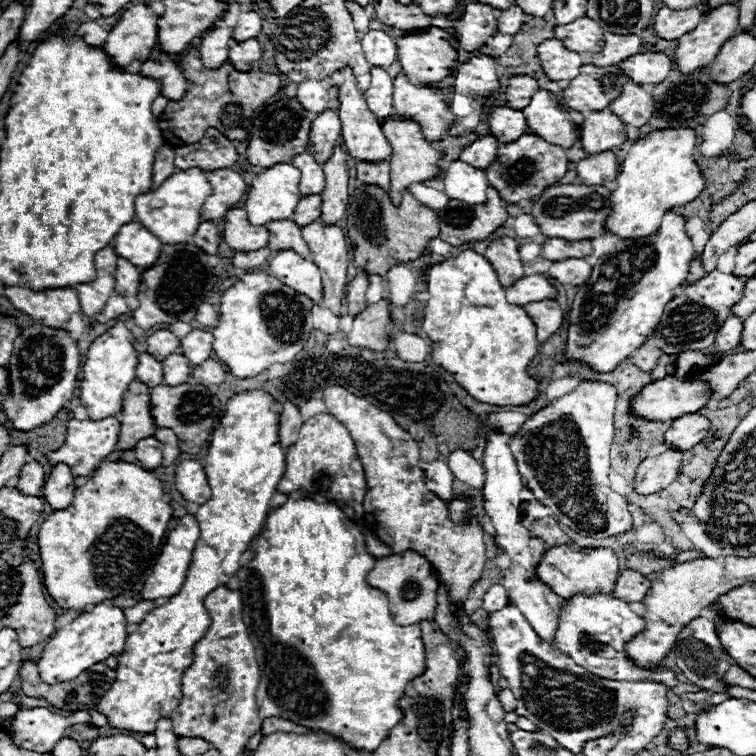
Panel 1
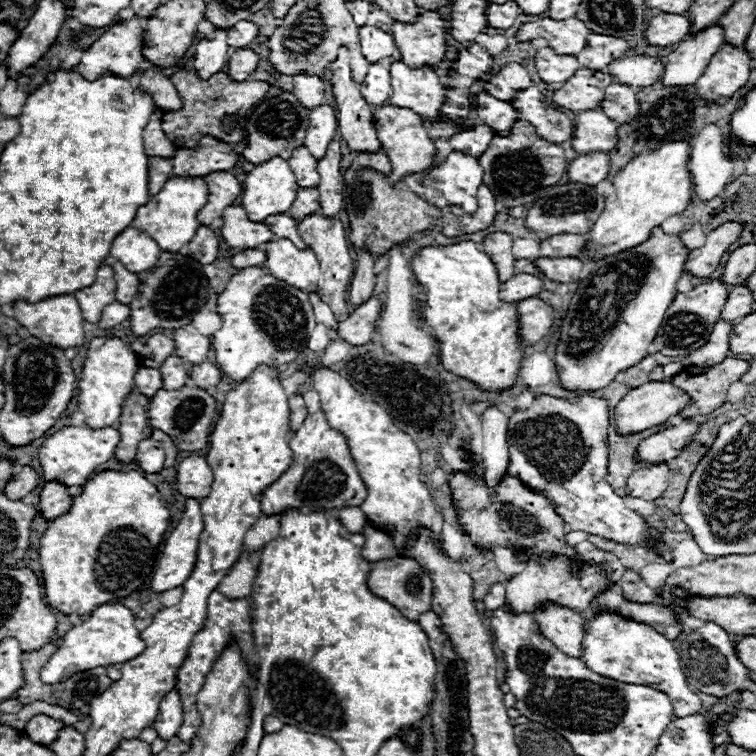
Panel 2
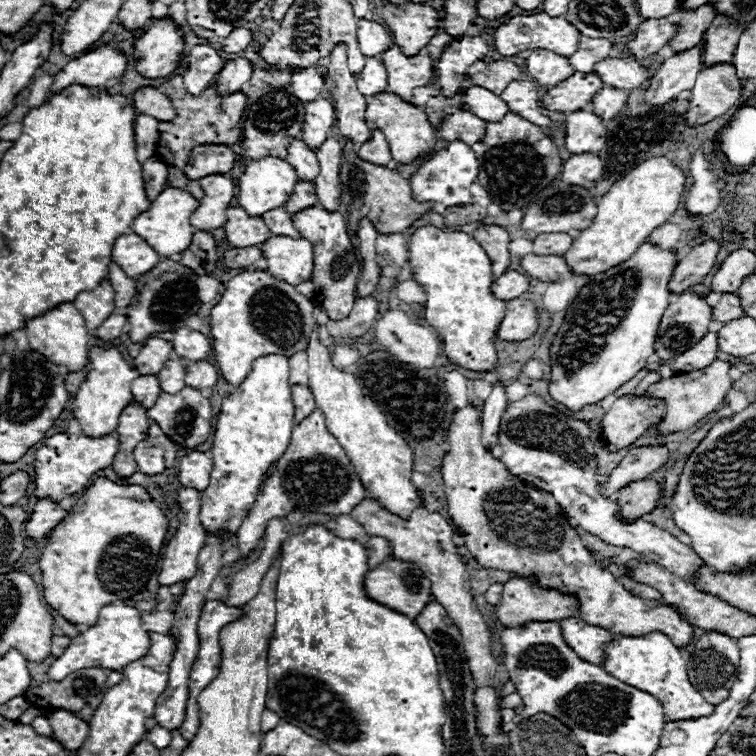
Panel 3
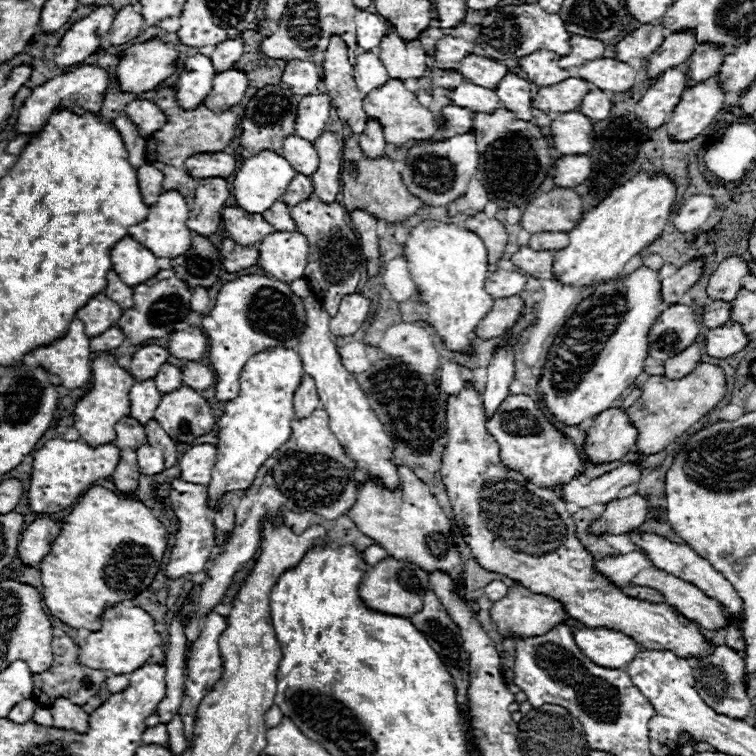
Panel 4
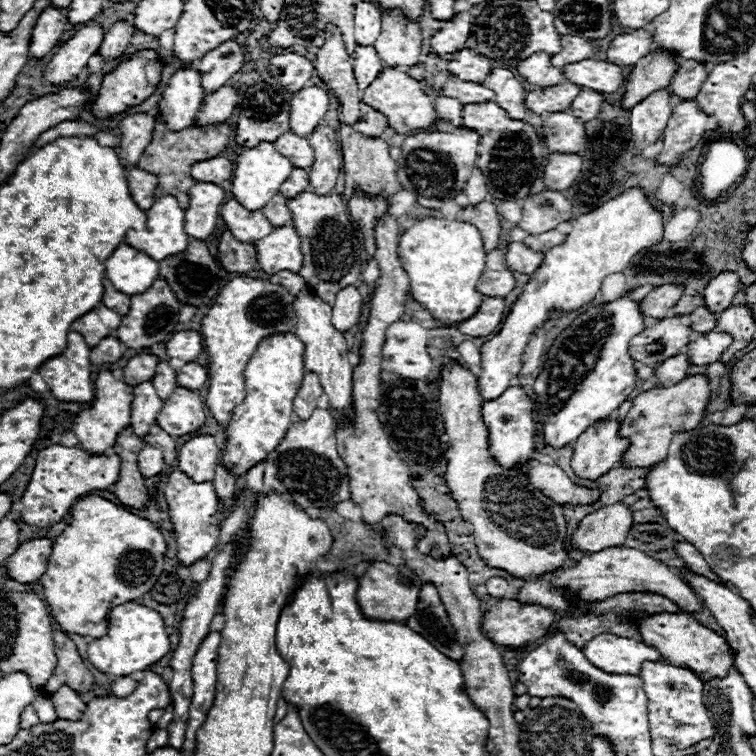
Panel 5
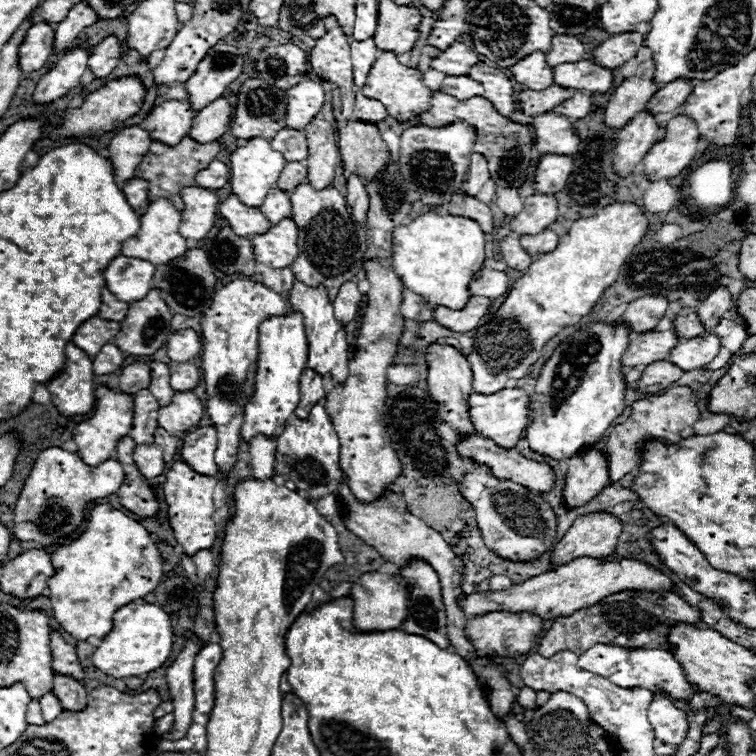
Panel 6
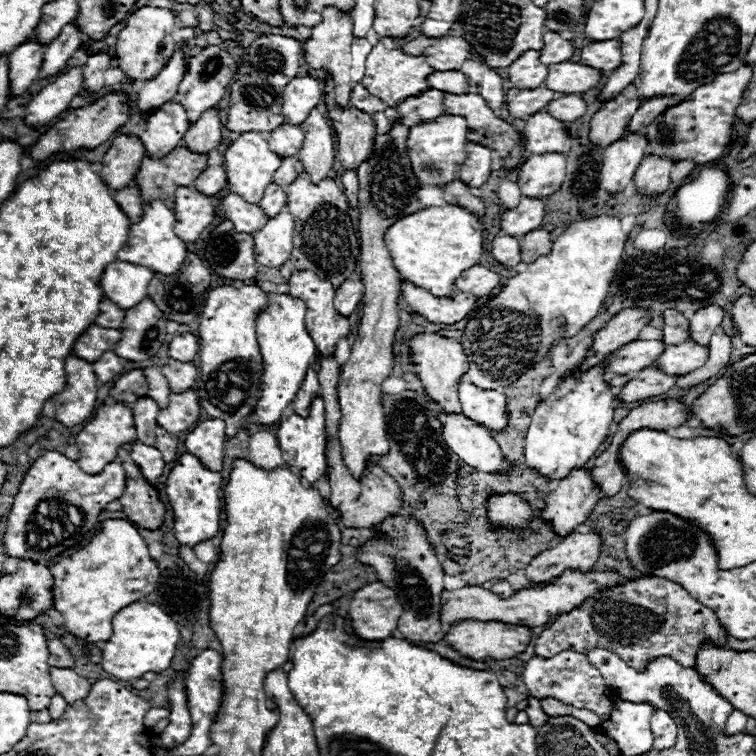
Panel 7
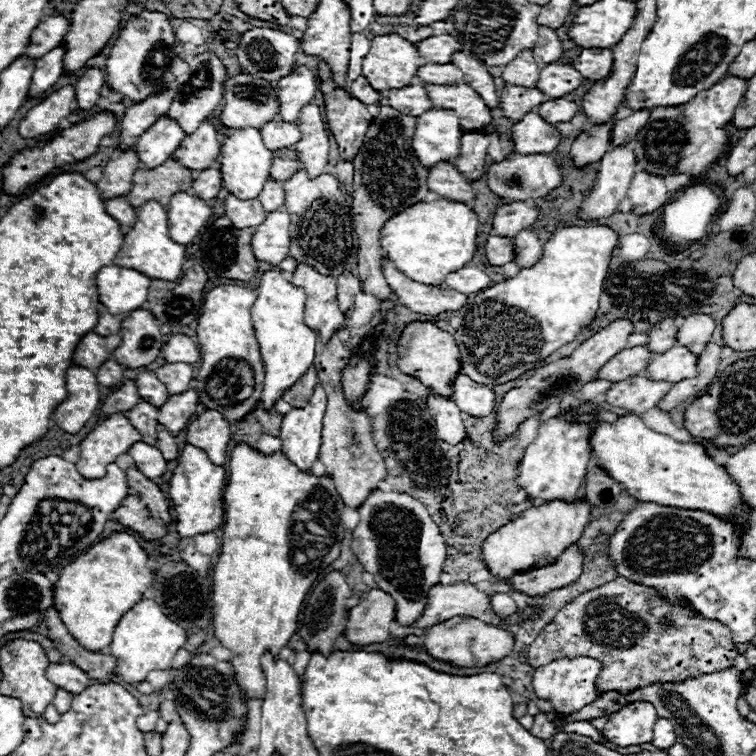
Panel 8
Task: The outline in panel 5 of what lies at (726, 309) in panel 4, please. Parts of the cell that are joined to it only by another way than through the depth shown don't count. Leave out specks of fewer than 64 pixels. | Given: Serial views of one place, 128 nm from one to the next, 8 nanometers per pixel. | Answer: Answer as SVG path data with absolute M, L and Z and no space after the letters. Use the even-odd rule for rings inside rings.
M696 308L690 314L690 328L696 332L710 332L716 328L718 316L714 312L710 312L708 308Z

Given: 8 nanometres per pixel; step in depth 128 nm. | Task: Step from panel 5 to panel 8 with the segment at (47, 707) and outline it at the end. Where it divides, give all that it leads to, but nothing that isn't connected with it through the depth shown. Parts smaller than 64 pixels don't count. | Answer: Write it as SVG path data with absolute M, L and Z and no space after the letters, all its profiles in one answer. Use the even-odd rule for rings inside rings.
M58 688L58 692L56 692L56 698L54 698L54 702L52 702L54 706L56 706L56 710L58 712L68 712L68 708L70 708L70 704L72 704L72 694L68 694L68 692L64 692L62 688Z

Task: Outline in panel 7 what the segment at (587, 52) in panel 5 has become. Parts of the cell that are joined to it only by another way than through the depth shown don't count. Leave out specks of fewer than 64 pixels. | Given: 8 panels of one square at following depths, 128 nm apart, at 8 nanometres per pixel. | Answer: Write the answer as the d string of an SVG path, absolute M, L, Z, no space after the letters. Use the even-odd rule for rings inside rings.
M558 32L544 34L544 48L540 50L540 62L550 66L558 62L566 62L574 56L574 46L570 40L564 40Z

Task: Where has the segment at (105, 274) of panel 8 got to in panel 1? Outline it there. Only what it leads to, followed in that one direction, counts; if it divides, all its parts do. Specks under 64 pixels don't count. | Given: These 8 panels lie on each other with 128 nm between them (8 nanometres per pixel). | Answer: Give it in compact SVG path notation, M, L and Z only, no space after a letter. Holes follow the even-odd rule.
M132 222L120 228L114 240L114 248L120 258L126 258L140 268L150 268L160 256L162 242L156 240L156 236L140 222Z

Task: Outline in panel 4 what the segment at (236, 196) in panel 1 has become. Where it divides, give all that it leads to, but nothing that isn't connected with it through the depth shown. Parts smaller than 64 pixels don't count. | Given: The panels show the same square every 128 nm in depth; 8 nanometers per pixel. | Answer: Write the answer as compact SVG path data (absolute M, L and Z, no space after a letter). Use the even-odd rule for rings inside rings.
M200 178L196 184L194 206L190 210L186 226L200 236L214 234L222 220L220 212L228 198L230 190L224 178Z

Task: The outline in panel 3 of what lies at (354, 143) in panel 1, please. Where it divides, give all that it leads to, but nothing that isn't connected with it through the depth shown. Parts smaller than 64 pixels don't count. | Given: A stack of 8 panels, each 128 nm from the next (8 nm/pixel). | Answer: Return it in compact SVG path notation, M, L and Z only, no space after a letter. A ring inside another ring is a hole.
M336 44L336 48L332 50L328 74L326 74L324 82L326 82L324 88L330 92L330 96L334 100L340 134L344 138L350 138L356 144L368 142L372 138L372 130L366 126L366 120L364 120L366 96L362 96L358 92L356 78L348 70L344 44Z

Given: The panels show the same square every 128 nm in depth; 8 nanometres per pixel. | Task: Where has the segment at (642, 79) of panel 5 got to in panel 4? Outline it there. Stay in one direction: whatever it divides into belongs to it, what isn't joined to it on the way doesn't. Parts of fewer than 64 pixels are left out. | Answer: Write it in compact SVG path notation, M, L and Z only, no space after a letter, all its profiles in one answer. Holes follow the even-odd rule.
M680 30L670 34L664 44L648 58L648 76L656 80L666 68L684 64L690 52L696 48L696 34L692 30Z

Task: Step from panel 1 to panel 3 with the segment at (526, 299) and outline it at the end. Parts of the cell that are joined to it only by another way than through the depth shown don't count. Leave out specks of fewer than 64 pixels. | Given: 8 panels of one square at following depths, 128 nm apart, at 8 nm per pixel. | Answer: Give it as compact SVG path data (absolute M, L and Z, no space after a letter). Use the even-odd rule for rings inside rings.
M508 270L504 272L504 276L496 278L494 284L492 284L492 294L500 300L514 300L514 298L520 298L528 292L530 288L530 280L526 274L520 274L516 270Z

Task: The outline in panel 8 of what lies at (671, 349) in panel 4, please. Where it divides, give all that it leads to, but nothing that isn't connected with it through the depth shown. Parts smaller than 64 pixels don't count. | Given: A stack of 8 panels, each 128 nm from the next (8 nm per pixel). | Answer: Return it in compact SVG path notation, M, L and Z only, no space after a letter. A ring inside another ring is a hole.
M634 346L634 348L624 348L620 350L604 368L598 372L598 380L610 380L610 382L620 382L626 380L628 376L640 374L652 360L652 352L646 346Z

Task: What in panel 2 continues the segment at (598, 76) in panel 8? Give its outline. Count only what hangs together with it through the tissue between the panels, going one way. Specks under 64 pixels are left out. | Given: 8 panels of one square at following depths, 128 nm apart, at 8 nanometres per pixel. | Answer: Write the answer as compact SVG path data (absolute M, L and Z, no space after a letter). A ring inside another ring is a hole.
M658 14L648 24L644 36L652 46L668 46L690 34L690 20L682 14Z

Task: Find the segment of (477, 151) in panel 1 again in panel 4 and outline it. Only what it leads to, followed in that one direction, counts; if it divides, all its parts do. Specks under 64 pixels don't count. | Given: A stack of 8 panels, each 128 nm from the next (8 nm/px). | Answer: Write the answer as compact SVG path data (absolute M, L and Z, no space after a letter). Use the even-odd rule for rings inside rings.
M462 106L442 108L442 136L452 138L454 134L472 132L472 112Z

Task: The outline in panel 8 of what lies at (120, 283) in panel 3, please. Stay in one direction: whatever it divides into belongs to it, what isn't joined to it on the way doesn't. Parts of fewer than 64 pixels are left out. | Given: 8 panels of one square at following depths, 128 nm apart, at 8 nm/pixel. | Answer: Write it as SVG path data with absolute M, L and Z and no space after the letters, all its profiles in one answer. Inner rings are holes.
M100 304L100 324L96 324L94 332L100 334L100 336L116 334L116 332L120 332L120 328L122 328L122 320L124 320L124 318L126 318L124 314L118 314L118 316L110 314L108 308L106 308L104 304Z

